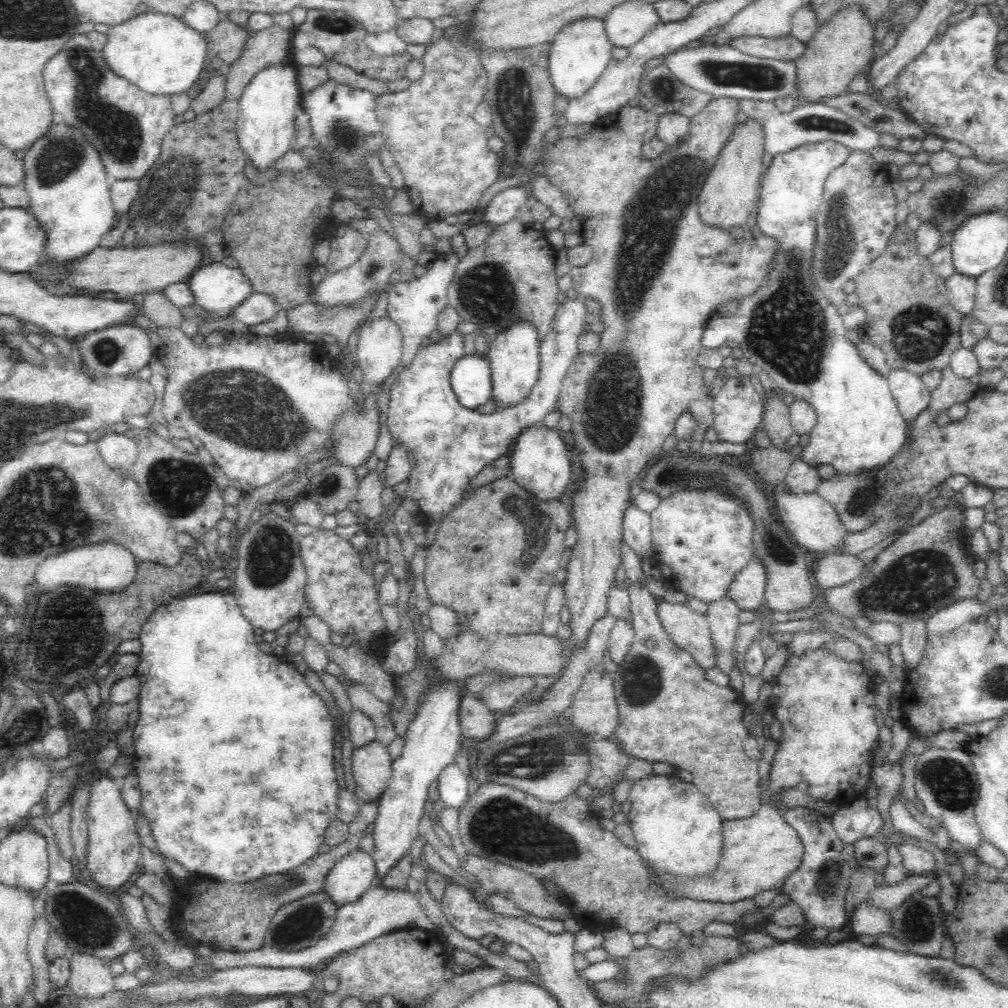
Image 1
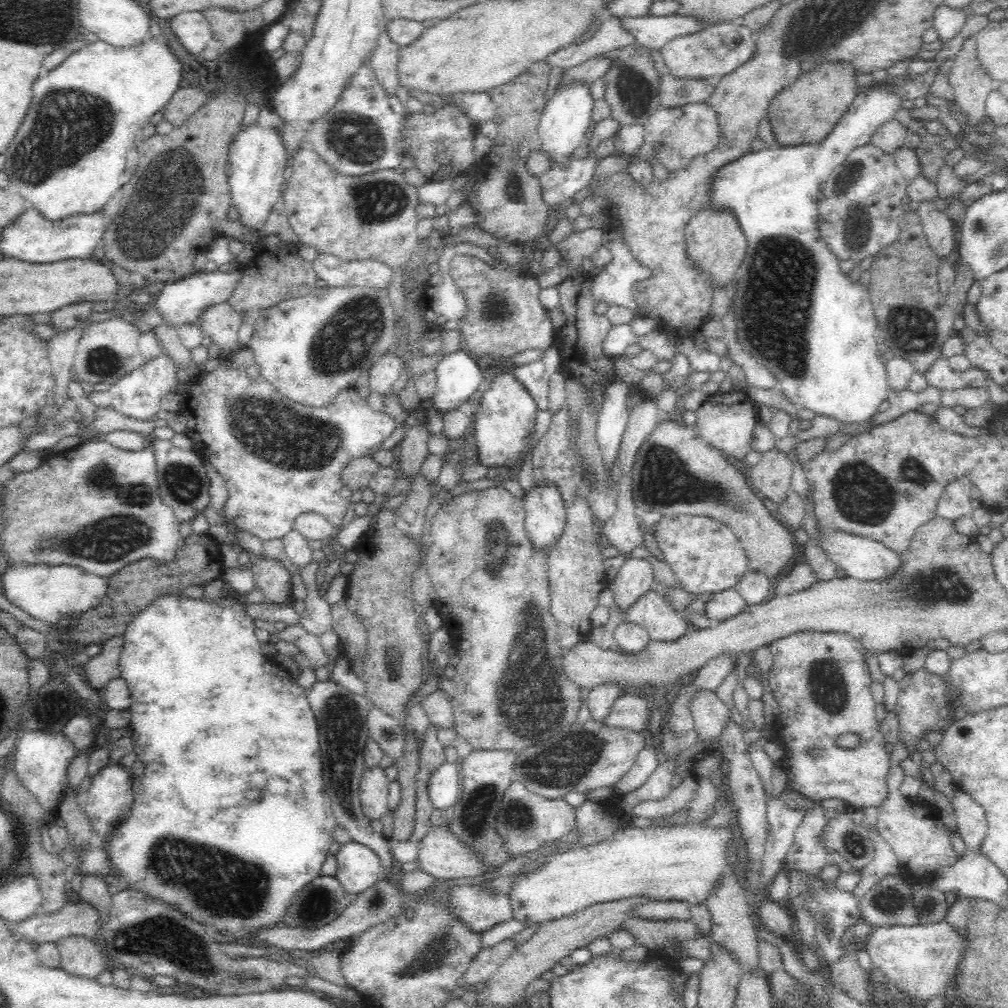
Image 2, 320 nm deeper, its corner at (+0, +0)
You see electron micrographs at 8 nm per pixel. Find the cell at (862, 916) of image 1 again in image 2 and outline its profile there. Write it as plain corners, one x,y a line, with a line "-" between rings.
945,920
924,925
874,925
863,941
873,966
888,984
924,1006
952,984
962,952
962,938

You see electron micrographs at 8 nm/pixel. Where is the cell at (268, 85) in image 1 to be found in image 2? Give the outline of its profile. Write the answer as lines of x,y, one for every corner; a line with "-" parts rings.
256,121
232,137
227,167
228,184
232,191
232,205
236,206
240,215
240,224
260,231
283,192
286,182
282,175
289,165
290,156
276,126
262,126

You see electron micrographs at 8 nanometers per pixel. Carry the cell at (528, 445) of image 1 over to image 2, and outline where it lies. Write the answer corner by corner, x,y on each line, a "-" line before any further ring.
542,481
524,490
525,526
537,548
550,550
565,524
565,496
558,483

